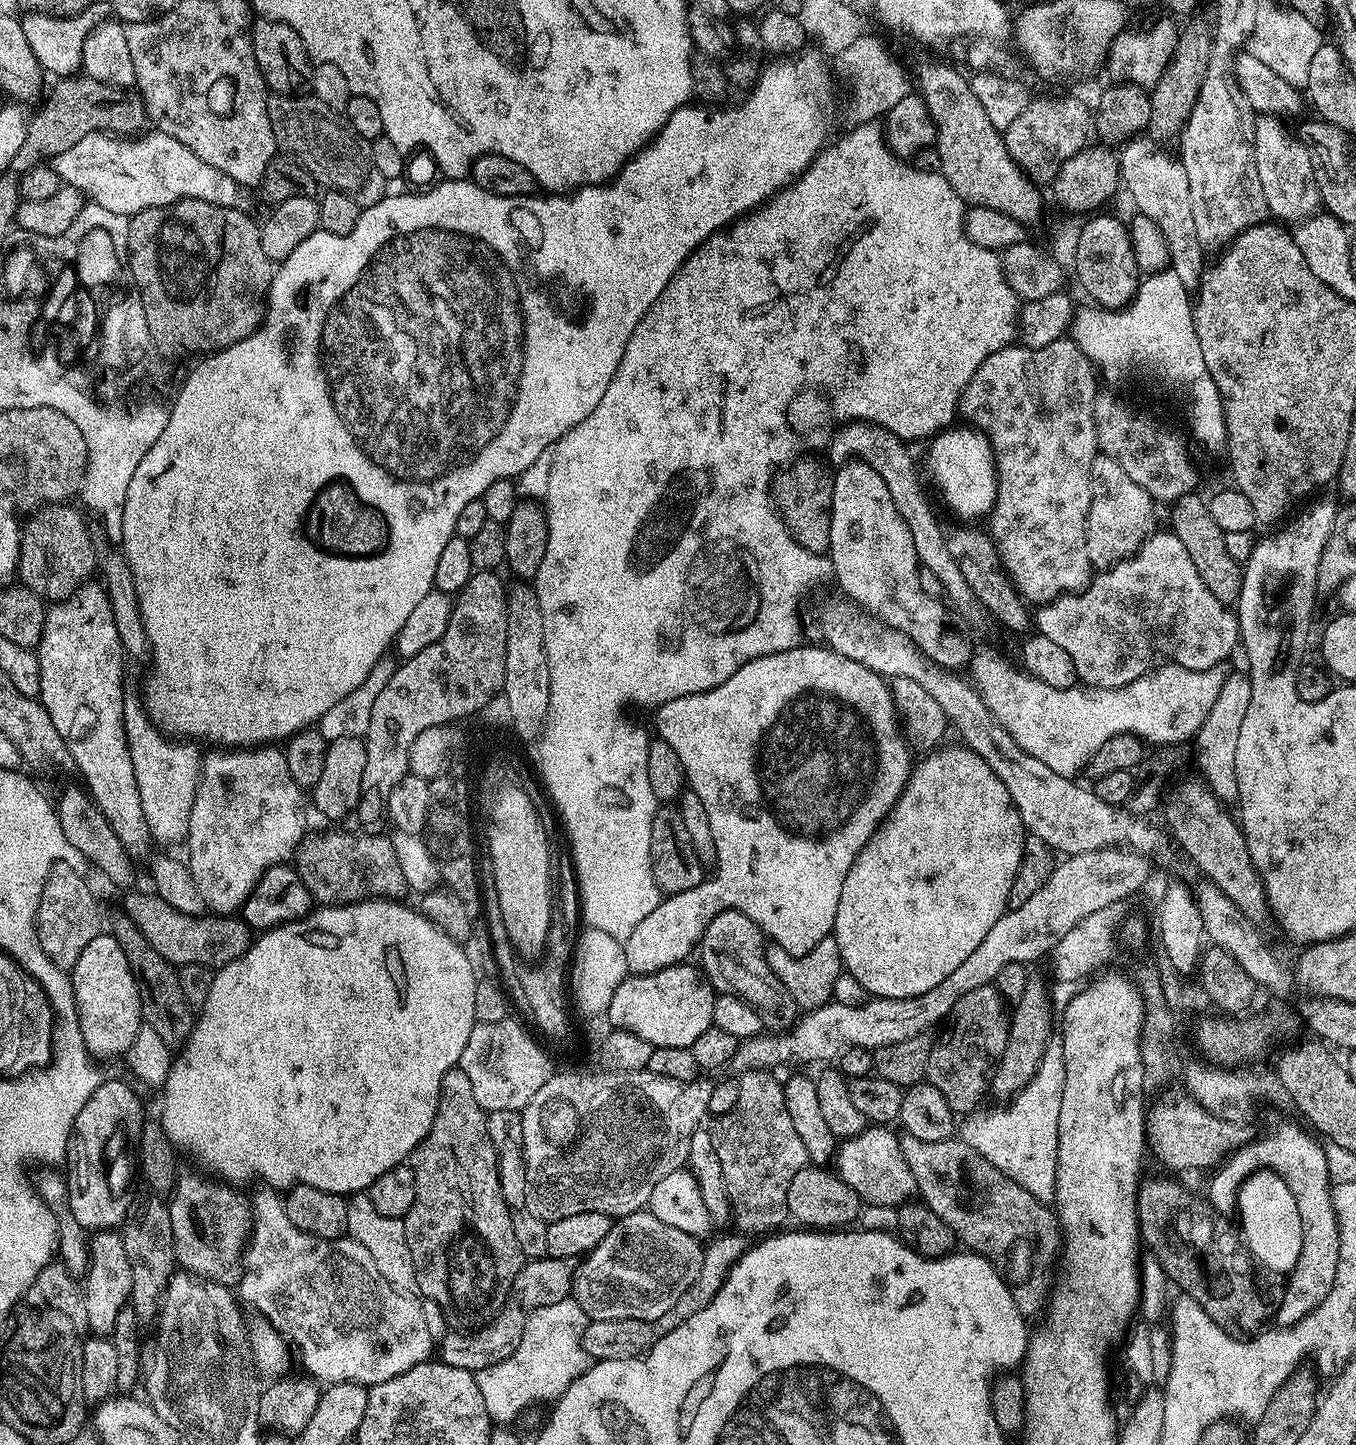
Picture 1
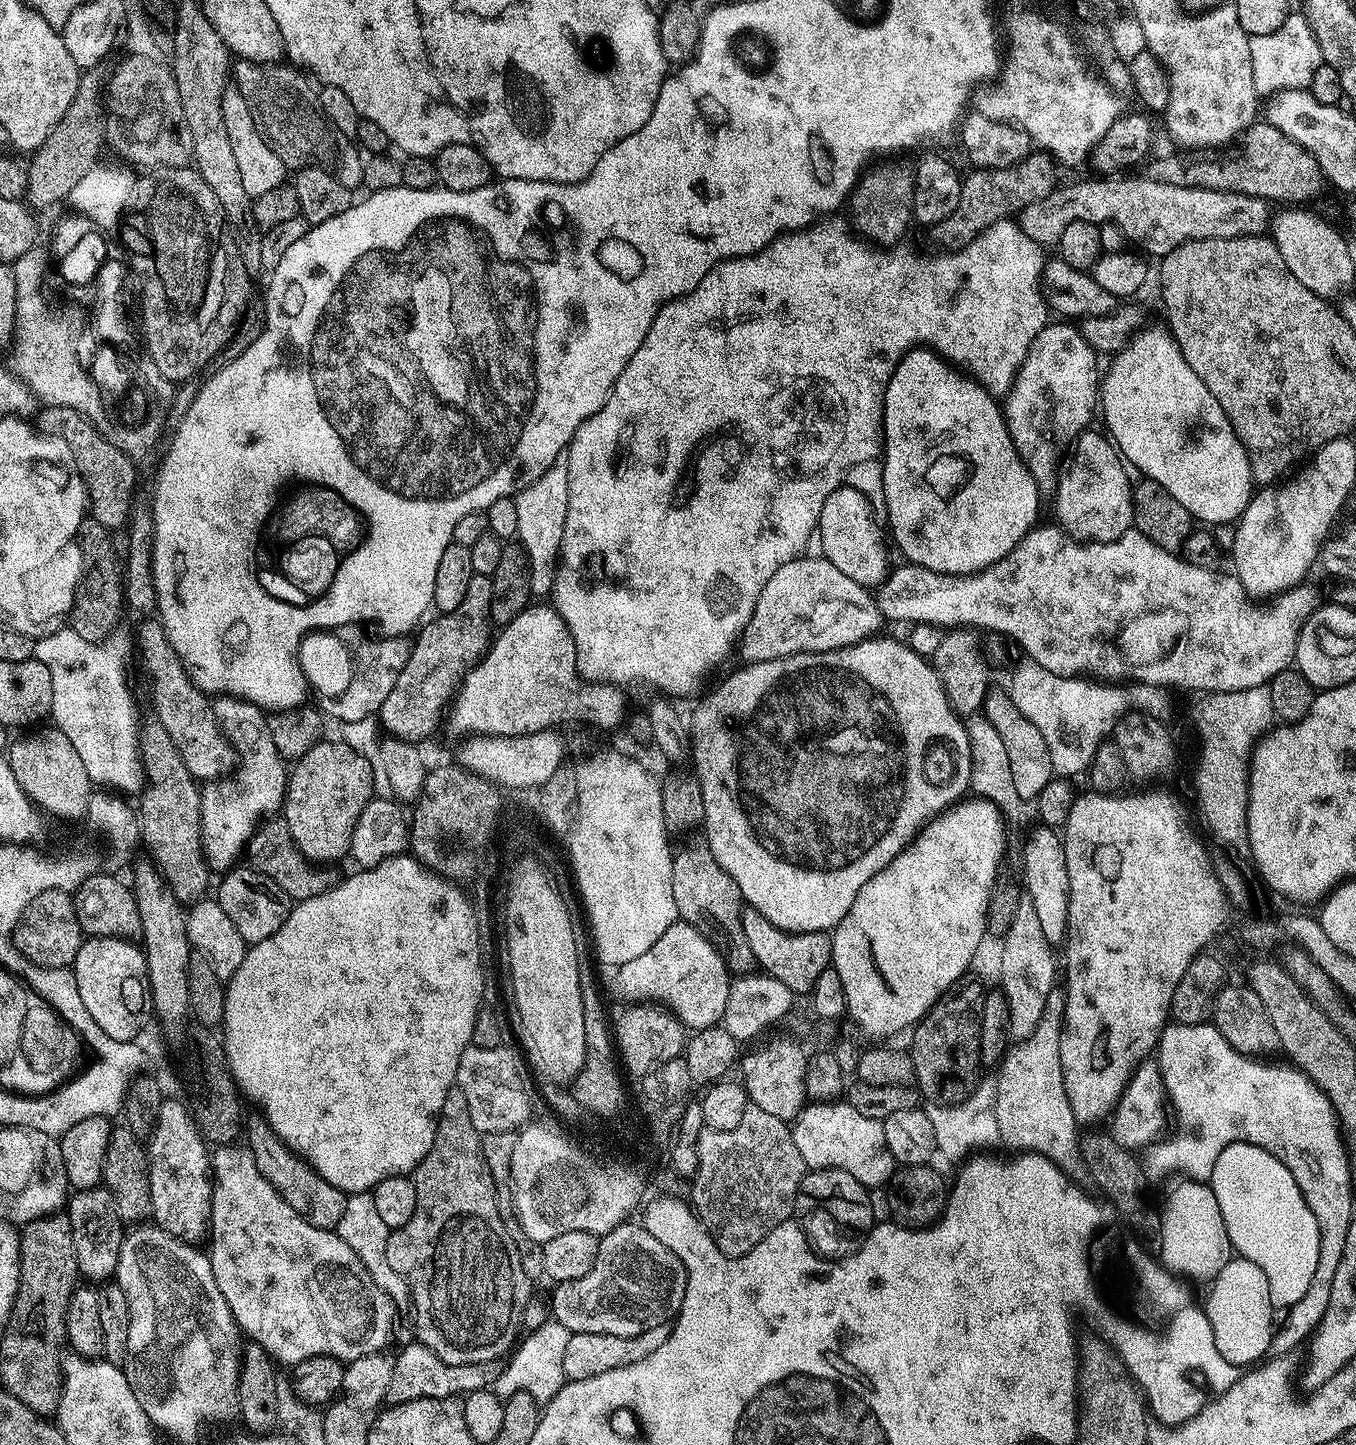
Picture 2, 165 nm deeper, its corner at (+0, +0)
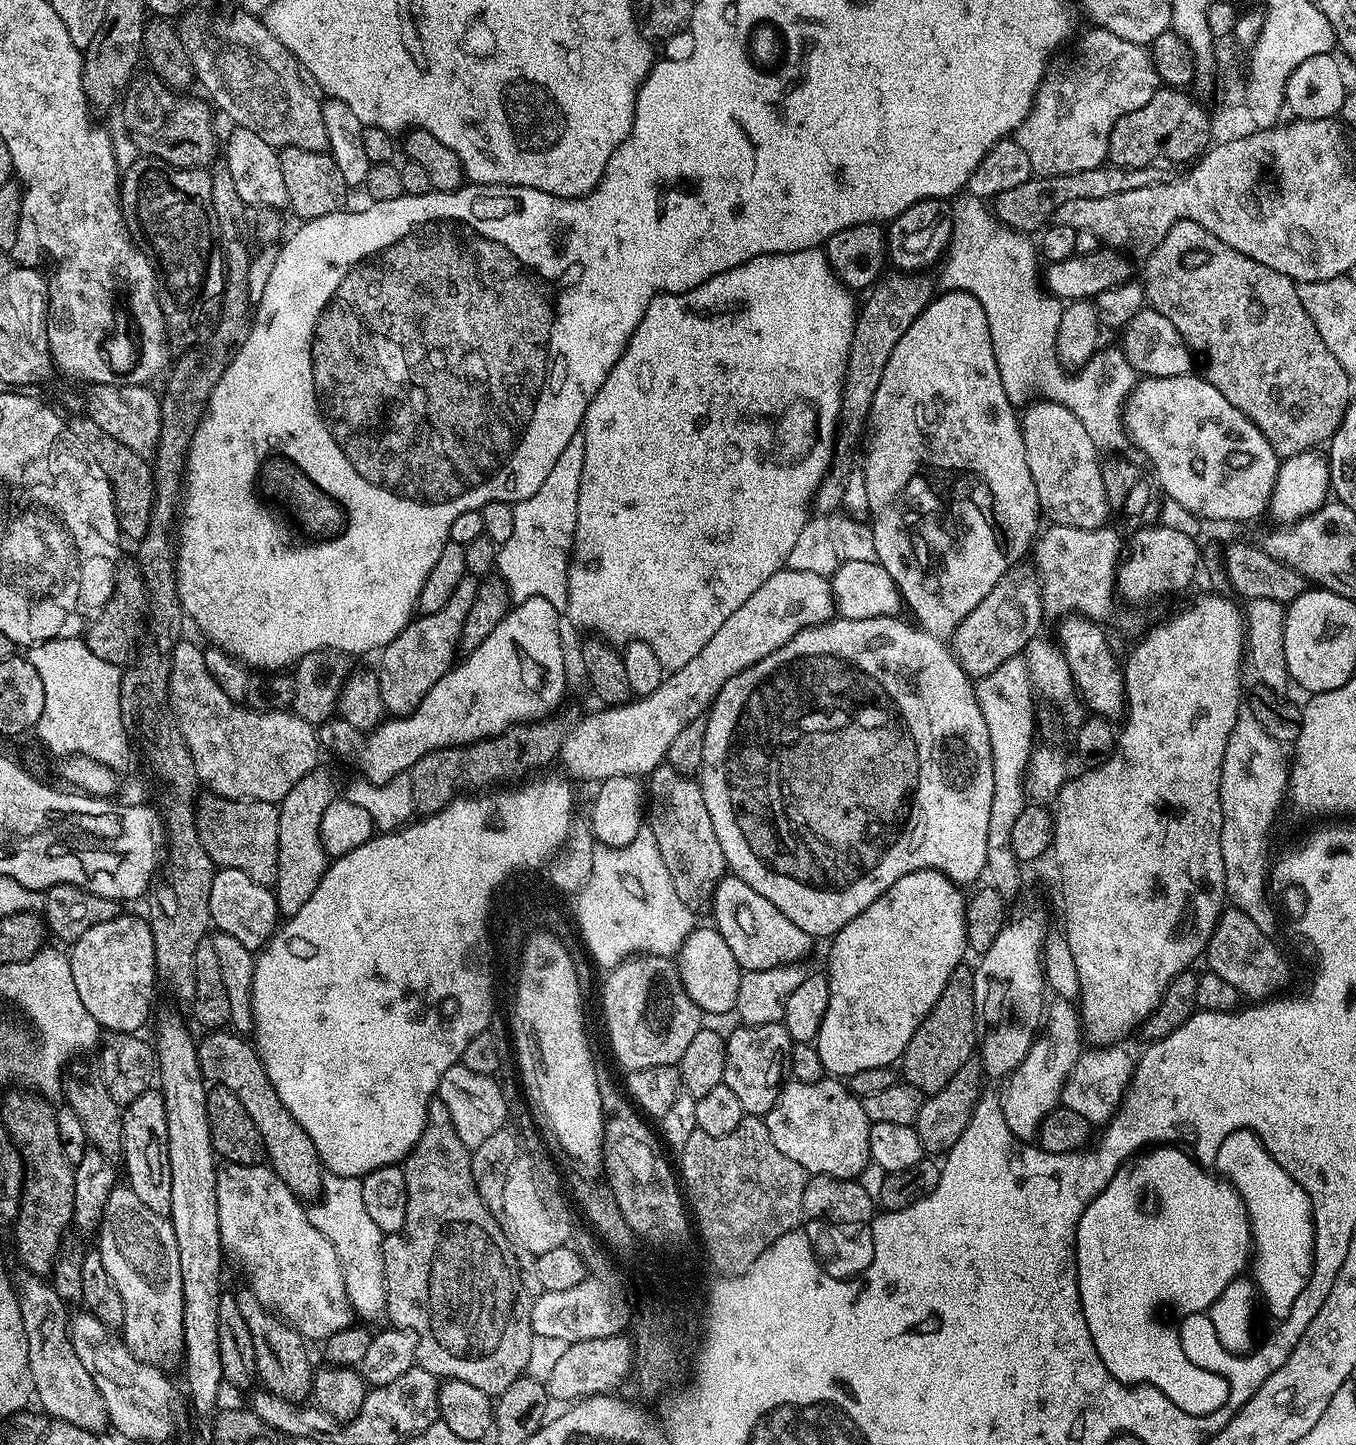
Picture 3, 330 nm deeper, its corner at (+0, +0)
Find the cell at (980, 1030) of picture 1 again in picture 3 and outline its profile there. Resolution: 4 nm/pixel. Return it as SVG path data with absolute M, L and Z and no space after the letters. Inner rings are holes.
M962 962L954 974L950 974L946 990L938 994L938 1002L934 1002L930 1014L926 1014L918 1030L914 1030L914 1038L910 1038L902 1057L903 1079L925 1094L942 1090L942 1086L946 1086L946 1082L958 1074L961 1066L973 1059L977 1048L974 971Z

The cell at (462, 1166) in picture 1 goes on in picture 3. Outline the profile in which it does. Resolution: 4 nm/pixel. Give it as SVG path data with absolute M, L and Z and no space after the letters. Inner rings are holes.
M433 1098L428 1103L428 1127L424 1129L416 1145L412 1147L412 1153L402 1161L402 1167L406 1174L406 1222L404 1229L400 1232L385 1235L382 1246L384 1285L386 1286L386 1302L388 1303L387 1319L392 1319L389 1320L391 1327L403 1328L416 1336L416 1364L424 1368L431 1376L470 1382L470 1386L478 1386L478 1390L482 1390L487 1396L496 1398L501 1392L506 1391L512 1382L523 1377L528 1367L530 1346L534 1339L531 1328L533 1297L528 1295L528 1291L520 1281L520 1269L516 1266L517 1253L512 1252L513 1241L502 1227L501 1221L490 1214L490 1210L484 1205L474 1186L471 1151L452 1129L450 1110L446 1110L446 1106L438 1098Z

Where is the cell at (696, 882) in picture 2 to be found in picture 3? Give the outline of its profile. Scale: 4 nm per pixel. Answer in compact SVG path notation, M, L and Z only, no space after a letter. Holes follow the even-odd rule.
M667 762L661 764L646 784L646 824L654 834L654 842L658 842L658 854L662 854L666 870L670 870L670 882L678 890L678 898L690 906L707 905L729 867L699 783L693 777L678 774Z

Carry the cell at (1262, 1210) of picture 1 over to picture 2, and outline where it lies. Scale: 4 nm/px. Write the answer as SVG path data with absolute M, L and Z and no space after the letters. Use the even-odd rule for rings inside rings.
M1231 1143L1223 1148L1221 1155L1214 1164L1214 1174L1208 1181L1218 1200L1222 1218L1226 1224L1229 1240L1235 1253L1257 1264L1264 1270L1269 1280L1270 1300L1273 1309L1288 1308L1307 1297L1310 1287L1307 1284L1292 1284L1292 1280L1271 1280L1272 1276L1304 1276L1304 1256L1312 1256L1312 1252L1304 1252L1304 1248L1312 1248L1308 1240L1304 1240L1304 1224L1292 1216L1292 1196L1301 1196L1302 1192L1295 1185L1290 1170L1274 1158L1268 1151L1262 1150L1257 1144Z

